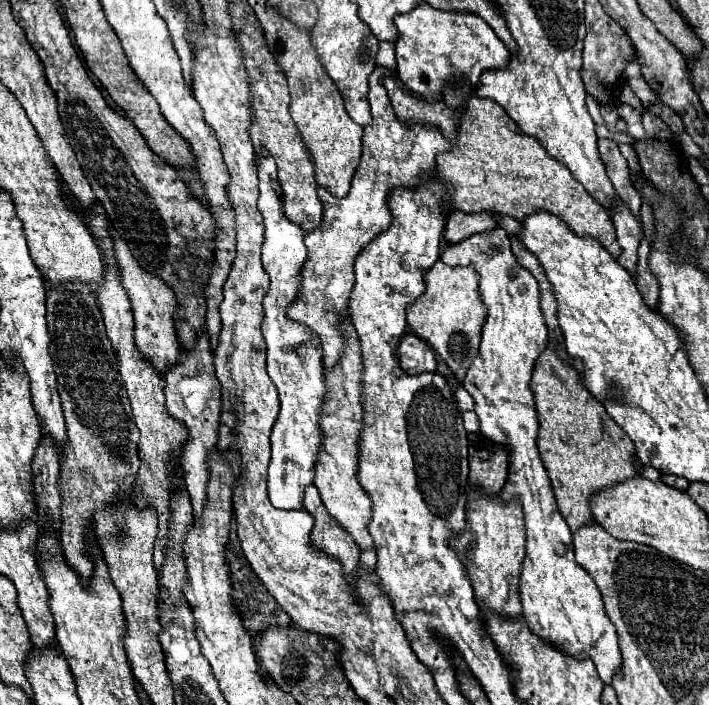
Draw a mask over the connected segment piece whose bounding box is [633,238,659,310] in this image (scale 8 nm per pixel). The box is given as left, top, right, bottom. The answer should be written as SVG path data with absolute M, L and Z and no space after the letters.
M643 238L641 246L639 246L639 268L637 268L637 276L633 276L635 286L639 290L639 294L643 296L645 304L651 310L657 310L657 280L653 280L653 276L649 276L649 266L647 266L647 258L649 258L649 244Z

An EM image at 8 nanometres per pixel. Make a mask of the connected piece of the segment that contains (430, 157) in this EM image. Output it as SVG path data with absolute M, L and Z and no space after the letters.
M377 66L369 76L367 102L371 108L373 124L363 132L363 154L355 170L351 190L345 198L333 198L325 188L319 188L317 196L323 204L323 220L313 232L307 232L307 260L301 268L301 288L297 300L289 306L289 318L309 326L321 340L323 362L331 368L343 354L343 338L337 330L341 318L349 320L347 304L353 290L353 264L357 254L391 224L391 212L387 206L387 194L395 186L417 186L425 180L427 172L435 168L435 156L451 150L451 142L437 126L407 124L397 118L391 108L391 100L383 86L383 78L393 72Z

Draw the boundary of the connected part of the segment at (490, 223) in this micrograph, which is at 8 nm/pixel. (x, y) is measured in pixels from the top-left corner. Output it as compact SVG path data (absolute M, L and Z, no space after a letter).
M453 210L447 218L445 226L445 240L449 244L457 244L473 234L493 230L497 226L499 214L495 212L479 212L479 214L467 214L461 210Z

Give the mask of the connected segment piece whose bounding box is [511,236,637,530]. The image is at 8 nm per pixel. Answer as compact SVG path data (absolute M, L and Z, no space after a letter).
M511 236L511 244L513 244L513 254L517 262L523 268L527 268L539 284L541 310L543 310L543 318L545 318L545 324L549 328L549 338L551 338L547 350L537 358L537 364L531 376L535 408L539 414L537 446L539 446L541 460L547 468L553 492L555 492L557 508L561 516L565 518L565 522L569 524L569 528L577 530L593 522L593 514L589 510L589 498L593 496L593 492L605 486L615 486L621 480L627 480L637 474L635 444L619 428L619 424L607 414L605 406L601 406L599 400L595 400L593 394L585 388L585 384L581 382L583 380L581 374L573 370L569 364L557 360L559 356L555 352L555 344L561 342L563 332L557 322L555 294L551 290L551 284L545 272L541 270L541 264L535 260L535 256L527 252L523 244L515 240L515 236Z

